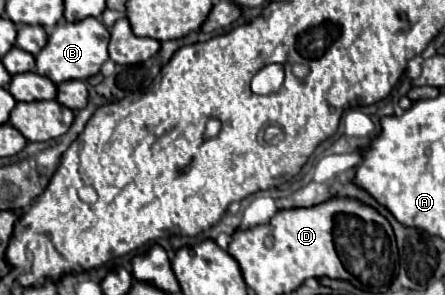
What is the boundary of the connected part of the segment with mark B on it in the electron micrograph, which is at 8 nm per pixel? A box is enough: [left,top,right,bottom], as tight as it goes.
[35,17,109,85]

